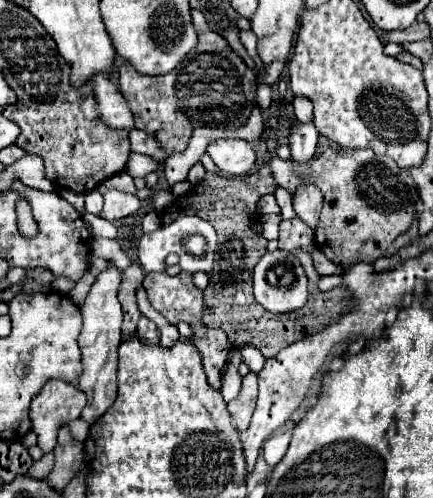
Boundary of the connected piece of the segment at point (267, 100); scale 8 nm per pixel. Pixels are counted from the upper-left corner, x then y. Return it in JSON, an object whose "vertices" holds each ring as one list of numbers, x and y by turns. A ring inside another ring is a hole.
{"vertices":[[259,83,259,89,257,89,257,105,261,109,269,109,273,101,273,87,267,85,267,83]]}

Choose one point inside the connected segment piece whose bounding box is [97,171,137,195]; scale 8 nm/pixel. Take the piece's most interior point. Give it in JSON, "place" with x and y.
{"place":[123,181]}

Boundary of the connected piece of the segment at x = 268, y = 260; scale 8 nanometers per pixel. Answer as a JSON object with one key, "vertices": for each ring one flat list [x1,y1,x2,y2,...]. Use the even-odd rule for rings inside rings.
{"vertices":[[285,249,267,251,253,269,255,299,271,313,289,313,289,311,301,309,307,303,307,295,309,295,307,285,309,285,307,275,299,265,299,259,295,257,295,253]]}

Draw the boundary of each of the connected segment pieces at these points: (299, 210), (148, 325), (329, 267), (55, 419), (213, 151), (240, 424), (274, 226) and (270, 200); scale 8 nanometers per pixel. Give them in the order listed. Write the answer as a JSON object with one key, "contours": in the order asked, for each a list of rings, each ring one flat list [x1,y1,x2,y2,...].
{"contours":[[[307,185,293,195,293,209,295,209,297,217,313,231,319,225,321,205,323,205,323,197,321,197,319,189,315,189,313,185]],[[141,317,139,325,137,325,137,337,141,341,149,341,149,343,159,343,159,331,157,325,153,321,149,321,147,317]],[[319,249,313,251,313,263,315,263,315,269,319,271,319,275,335,275,335,273,341,271,341,269,339,269,333,261,329,261]],[[51,379,31,401,31,421,37,433,37,445,49,453,57,443,57,429,63,423,79,419,87,399,85,393,63,381]],[[217,139,207,147,209,157,219,167,219,171,233,177,245,175,255,167,257,155,249,141,245,139]],[[249,373,243,377,241,393,233,401,229,401,229,411,233,415,233,425,237,427,237,431,245,431,249,427,255,403,257,403,257,373]],[[265,215,263,217,263,237,265,239,277,239,279,237,279,225,281,225,281,215]],[[266,194,257,202,258,211,262,214,279,214,279,205,273,194]]]}

